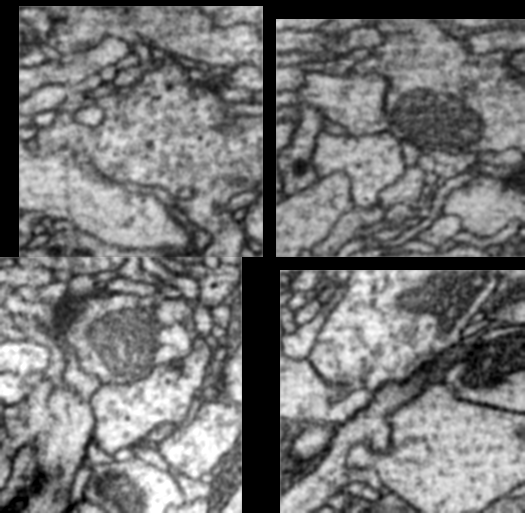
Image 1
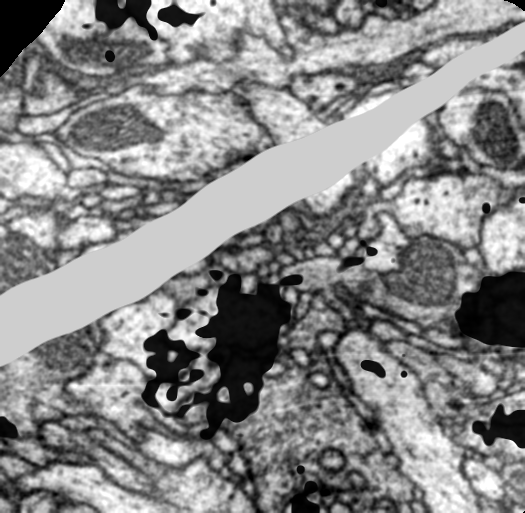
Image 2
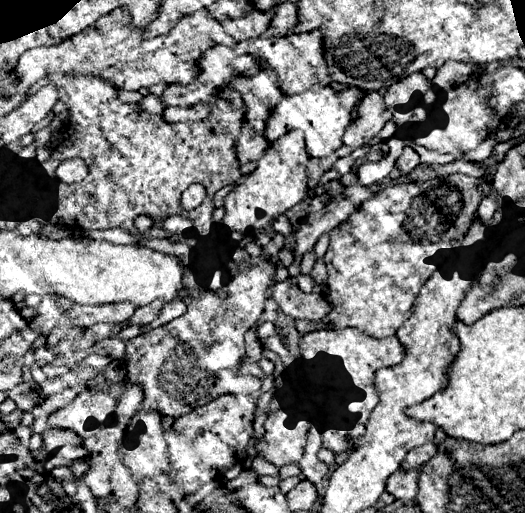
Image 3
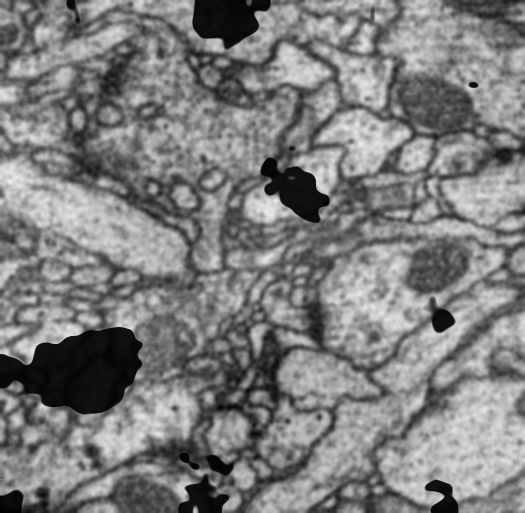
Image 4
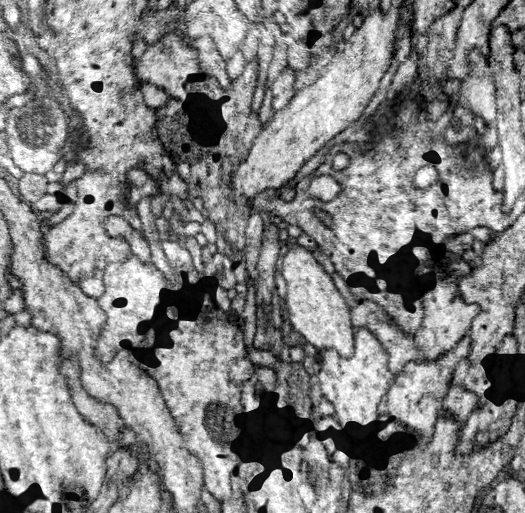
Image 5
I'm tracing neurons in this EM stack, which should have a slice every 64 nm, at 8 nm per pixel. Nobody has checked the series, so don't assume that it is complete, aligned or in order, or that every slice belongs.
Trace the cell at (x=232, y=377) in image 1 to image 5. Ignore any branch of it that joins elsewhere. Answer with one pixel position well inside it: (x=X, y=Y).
(x=132, y=297)

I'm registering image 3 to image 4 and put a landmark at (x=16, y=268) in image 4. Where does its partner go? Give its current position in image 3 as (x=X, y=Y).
(x=32, y=344)

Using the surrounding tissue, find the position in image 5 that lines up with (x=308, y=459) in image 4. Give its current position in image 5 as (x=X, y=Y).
(x=55, y=263)

